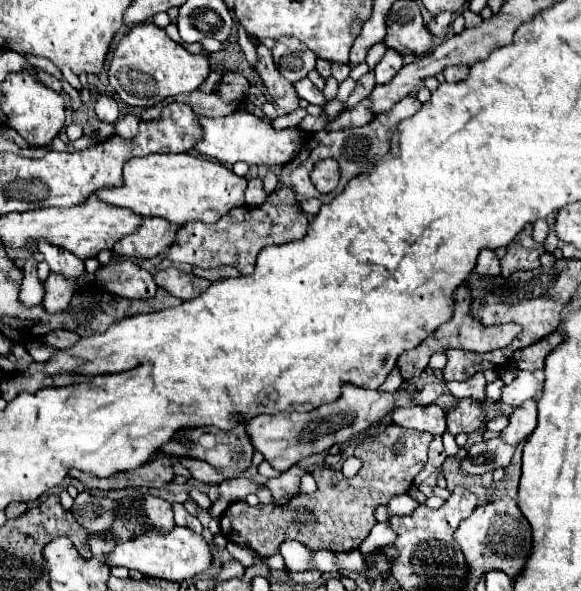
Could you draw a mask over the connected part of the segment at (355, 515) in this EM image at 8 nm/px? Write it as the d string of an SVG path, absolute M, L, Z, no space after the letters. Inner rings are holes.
M389 425L377 437L371 437L357 445L355 455L363 461L361 471L345 479L339 473L339 485L331 485L329 475L317 477L319 489L315 493L299 493L287 505L273 507L259 503L257 507L247 505L245 501L231 503L225 515L221 517L221 533L227 541L245 545L261 555L273 555L279 551L279 545L287 539L295 539L309 549L329 549L329 551L351 551L361 545L369 535L373 523L373 511L377 505L387 503L391 497L407 493L413 485L415 475L427 463L427 449L431 443L431 433L421 433L417 429L405 429L399 425ZM403 441L405 451L395 453L393 443ZM267 509L267 515L261 511Z

